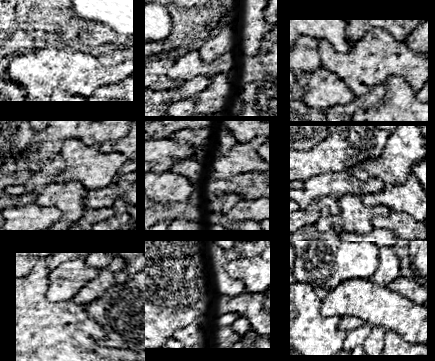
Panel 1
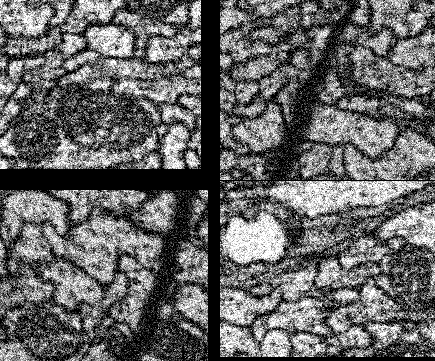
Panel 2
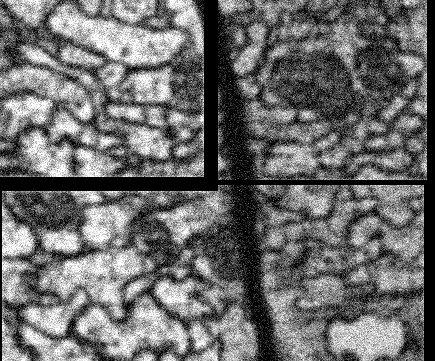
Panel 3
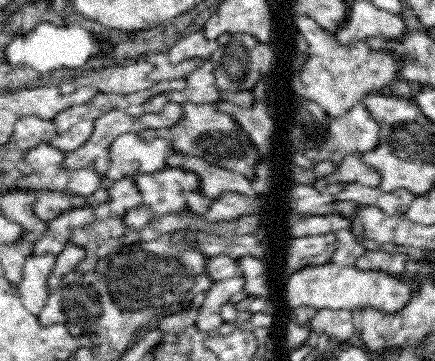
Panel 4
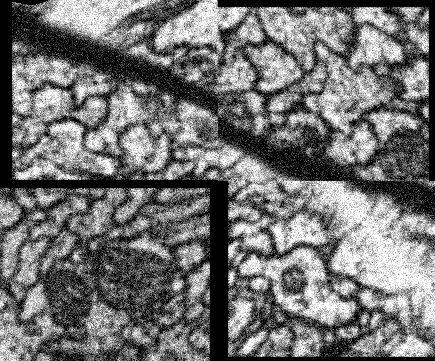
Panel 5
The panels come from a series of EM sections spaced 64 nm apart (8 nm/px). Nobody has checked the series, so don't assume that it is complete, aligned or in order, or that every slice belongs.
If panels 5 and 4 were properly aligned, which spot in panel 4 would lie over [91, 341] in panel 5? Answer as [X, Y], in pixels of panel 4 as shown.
[103, 346]

